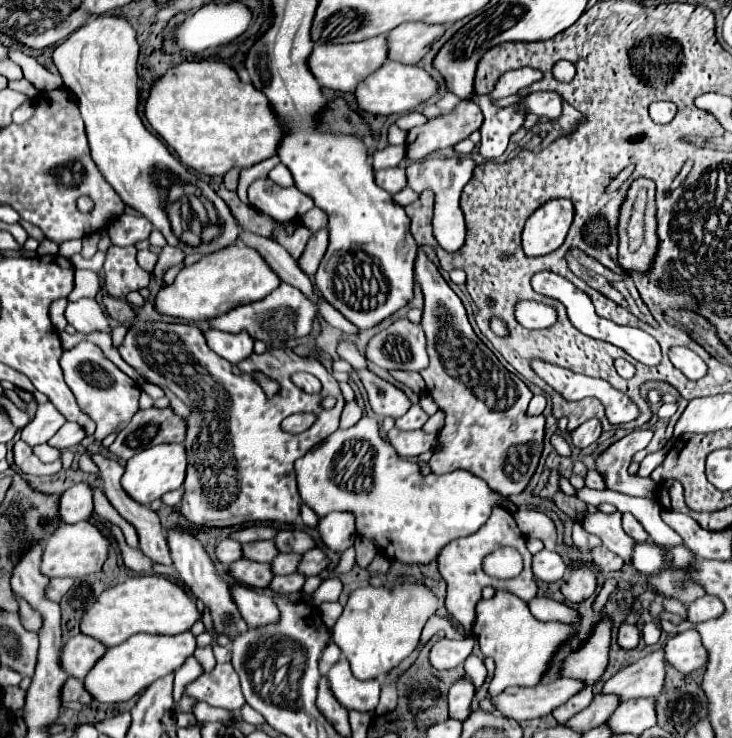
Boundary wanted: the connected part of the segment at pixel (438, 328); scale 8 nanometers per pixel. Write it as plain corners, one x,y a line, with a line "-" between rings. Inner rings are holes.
419,251
415,263
415,277
425,295
421,325
427,335
429,353
429,367
421,375
427,383
427,393
447,415
445,427
439,433
439,453
433,453
429,467
437,475
465,469
487,481
493,491
505,497
517,495
527,487
537,469
543,451
545,417
527,415
527,405
533,397
531,389
517,375
509,373
475,335
461,299
423,251
-
517,445
523,445
519,453
521,463
513,463
511,477
505,471
505,461

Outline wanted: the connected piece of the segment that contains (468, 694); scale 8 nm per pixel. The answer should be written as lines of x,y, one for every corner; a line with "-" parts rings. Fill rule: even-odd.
469,679
455,683
449,689
449,717
465,721
471,715
473,695
475,695
475,689

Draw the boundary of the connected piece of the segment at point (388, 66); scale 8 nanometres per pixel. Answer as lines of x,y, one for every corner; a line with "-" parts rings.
387,61
381,69
371,73
363,83
357,85
357,105
375,115
393,115
393,113
405,113
415,109
417,105
431,99
439,89
439,83
421,67
417,65
403,65
399,61

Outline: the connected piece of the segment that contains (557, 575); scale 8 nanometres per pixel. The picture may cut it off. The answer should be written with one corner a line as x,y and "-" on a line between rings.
539,551
533,555
533,575
535,579
541,579
545,583
559,581
567,571
565,561
555,551

